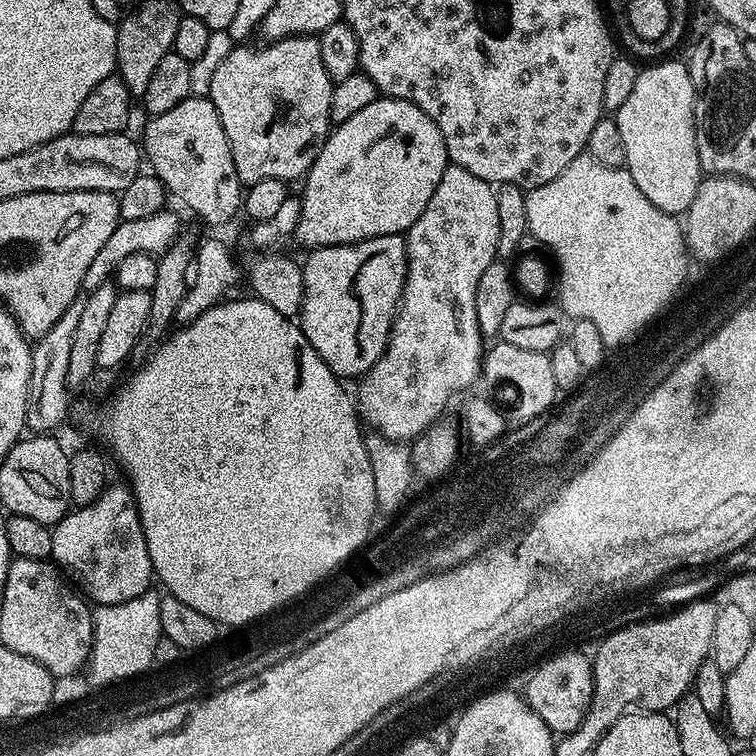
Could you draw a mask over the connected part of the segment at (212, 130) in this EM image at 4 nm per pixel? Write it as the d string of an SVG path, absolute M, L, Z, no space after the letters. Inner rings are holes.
M191 95L178 102L174 110L166 110L166 114L158 114L147 121L142 139L142 152L152 163L151 171L163 182L165 189L172 192L197 216L208 224L224 224L235 212L242 208L242 185L238 178L238 170L234 170L234 158L230 154L230 142L226 138L226 130L222 130L222 118L207 95Z

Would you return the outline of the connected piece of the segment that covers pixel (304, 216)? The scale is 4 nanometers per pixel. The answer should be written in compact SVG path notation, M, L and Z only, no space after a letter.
M377 98L374 102L370 102L370 106L358 110L358 114L354 114L354 118L346 118L346 122L335 125L329 131L328 141L321 146L316 160L308 169L307 176L302 180L304 192L302 191L300 196L301 220L294 235L295 242L300 243L304 250L311 250L326 246L338 246L339 244L353 244L359 240L369 240L379 236L398 236L407 233L408 228L414 226L414 222L418 222L422 210L426 210L426 202L430 202L430 198L434 198L434 190L438 190L438 182L442 182L442 174L448 168L449 163L446 142L442 138L438 126L434 126L431 118L418 105L411 104L408 100Z

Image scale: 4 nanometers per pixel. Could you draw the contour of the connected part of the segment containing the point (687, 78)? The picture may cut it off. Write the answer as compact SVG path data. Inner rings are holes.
M674 58L664 59L649 63L648 69L645 67L640 71L630 98L622 102L614 119L622 134L622 146L626 146L624 163L638 190L642 190L642 194L646 194L646 198L650 198L658 210L683 214L688 211L690 202L694 202L694 194L702 179L696 145L696 91L689 65L685 61L683 64L680 60L670 60Z

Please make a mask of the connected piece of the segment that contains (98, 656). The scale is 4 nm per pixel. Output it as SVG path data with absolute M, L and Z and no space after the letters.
M149 590L116 605L99 605L92 614L92 653L86 673L92 684L116 684L144 672L154 664L154 646L161 638L162 618L158 618L161 593Z

